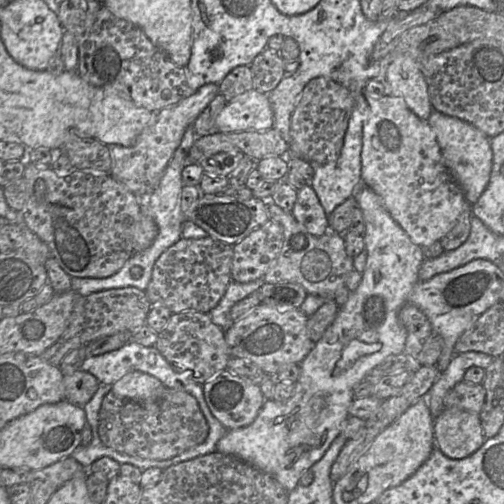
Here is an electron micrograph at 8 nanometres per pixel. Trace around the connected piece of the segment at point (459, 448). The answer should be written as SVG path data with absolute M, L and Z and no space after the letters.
M455 407L444 408L434 421L435 445L451 459L463 459L485 442L478 413Z

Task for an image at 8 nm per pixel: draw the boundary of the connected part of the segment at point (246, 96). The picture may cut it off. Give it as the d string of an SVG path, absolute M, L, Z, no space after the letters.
M252 89L228 102L216 118L216 132L266 131L274 126L268 95Z

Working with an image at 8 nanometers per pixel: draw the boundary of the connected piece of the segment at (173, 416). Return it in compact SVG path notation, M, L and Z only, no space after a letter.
M166 388L158 400L136 402L116 397L110 390L104 396L98 419L101 442L118 452L143 459L167 460L203 443L209 425L197 400L188 392Z

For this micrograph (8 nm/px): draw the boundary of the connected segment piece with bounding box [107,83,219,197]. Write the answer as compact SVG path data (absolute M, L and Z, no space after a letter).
M204 84L191 96L157 112L152 112L151 121L132 146L107 145L112 161L110 175L118 182L124 184L137 197L148 197L151 195L160 183L170 160L182 141L186 129L194 124L197 117L218 93L218 84Z

